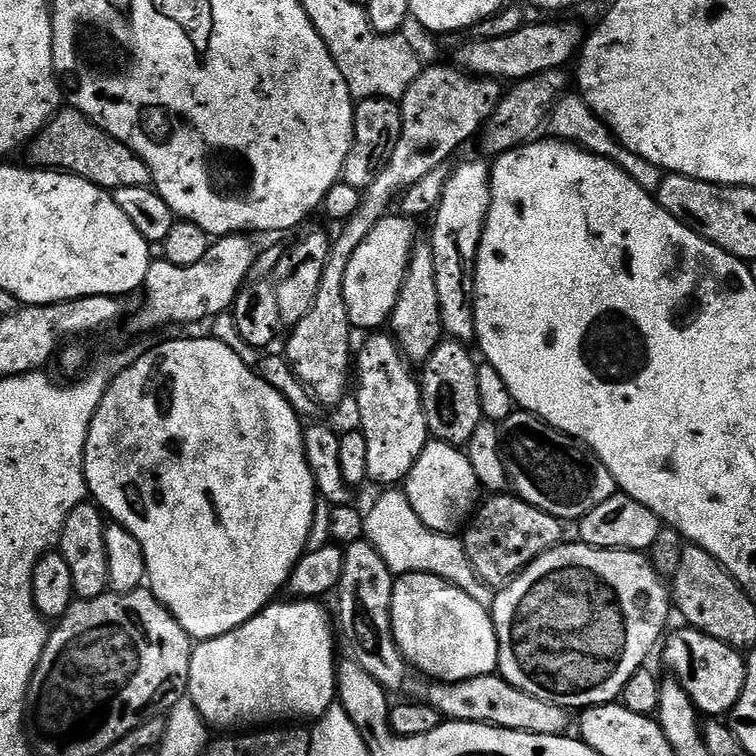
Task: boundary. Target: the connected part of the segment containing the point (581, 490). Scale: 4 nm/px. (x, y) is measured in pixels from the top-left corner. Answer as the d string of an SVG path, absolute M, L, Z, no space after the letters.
M523 410L510 414L500 425L500 453L511 491L530 506L561 522L579 522L594 506L617 495L616 479L579 440L552 428L545 420Z

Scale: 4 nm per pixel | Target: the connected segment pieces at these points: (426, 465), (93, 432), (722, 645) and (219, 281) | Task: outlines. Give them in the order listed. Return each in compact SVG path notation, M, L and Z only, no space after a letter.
M430 440L404 481L404 491L414 512L426 526L435 532L450 534L457 531L473 513L476 504L474 495L479 494L480 487L467 453L444 441Z
M206 338L201 344L172 344L168 352L145 351L134 366L114 378L94 414L86 438L84 477L91 499L115 523L130 530L130 534L142 542L142 554L146 554L148 567L147 587L196 642L213 640L232 632L277 599L276 591L287 585L292 567L309 547L312 523L316 520L318 493L304 453L304 428L291 402L274 385L267 384L258 372L242 362L231 348L213 338Z
M684 626L681 629L681 632L674 633L672 637L669 635L663 641L662 652L664 648L665 666L672 671L669 673L680 683L682 690L686 690L686 694L694 702L697 712L708 718L727 717L744 689L744 679L746 678L745 657L726 642L722 642L718 638L710 638L710 634L699 632L697 628Z
M244 234L219 237L214 244L214 258L194 266L174 266L168 260L157 259L157 264L155 261L149 267L144 280L144 305L136 316L137 326L148 332L151 328L164 328L167 324L192 324L195 320L207 321L220 313L227 313L254 272L258 252L252 249L248 240L251 239Z

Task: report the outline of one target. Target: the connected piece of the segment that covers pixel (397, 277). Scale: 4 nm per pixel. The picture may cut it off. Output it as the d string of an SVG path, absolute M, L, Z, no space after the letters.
M389 214L377 222L374 230L366 234L366 242L354 250L350 266L346 270L346 306L353 329L380 330L389 323L394 302L398 302L400 287L412 257L412 249L418 243L416 228L411 219L401 214Z

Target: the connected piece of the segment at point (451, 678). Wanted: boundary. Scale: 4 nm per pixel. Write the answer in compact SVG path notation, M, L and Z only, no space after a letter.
M430 574L395 577L392 633L405 661L436 682L456 684L459 680L490 676L497 671L500 662L491 611L478 606L470 594L462 594L462 590Z

